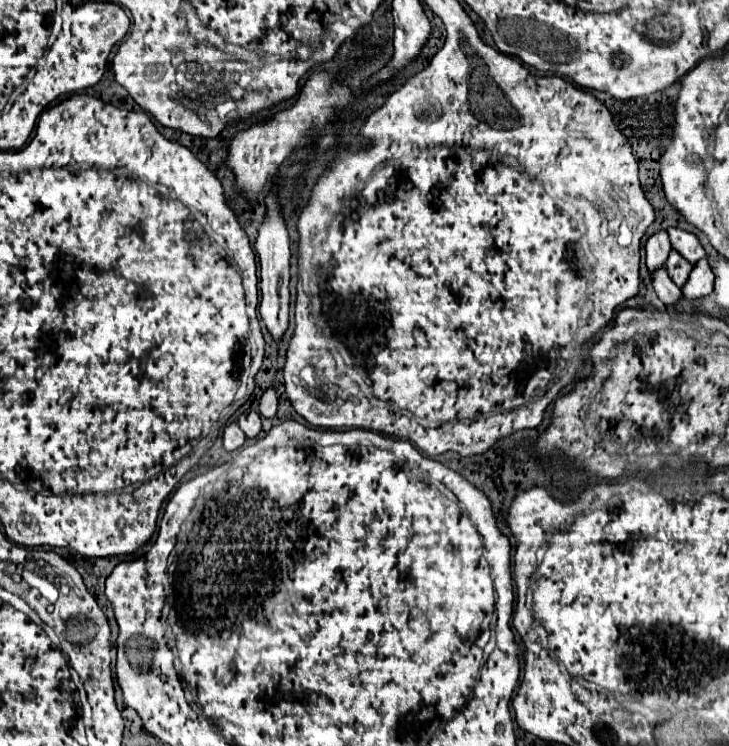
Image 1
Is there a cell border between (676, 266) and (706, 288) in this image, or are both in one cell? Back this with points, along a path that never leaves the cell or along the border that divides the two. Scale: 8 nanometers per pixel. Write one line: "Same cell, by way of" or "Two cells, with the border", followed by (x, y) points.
Two cells, with the border (681, 288), (688, 282), (688, 277), (692, 272), (693, 266)

